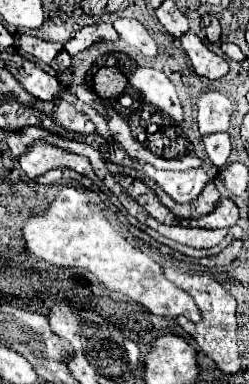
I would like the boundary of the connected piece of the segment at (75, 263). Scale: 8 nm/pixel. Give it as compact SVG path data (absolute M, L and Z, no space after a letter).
M61 187L59 197L49 205L45 215L27 217L23 235L27 247L33 255L59 265L59 267L83 267L91 271L109 291L119 291L133 301L147 307L153 315L161 317L187 317L189 321L199 323L201 315L191 295L181 291L177 285L165 279L163 267L150 257L150 246L160 247L148 234L149 243L131 243L121 237L111 223L105 219L103 211L89 203L87 195L75 187Z

